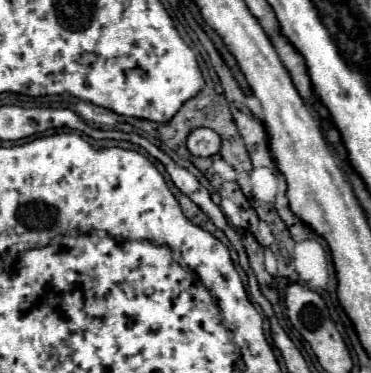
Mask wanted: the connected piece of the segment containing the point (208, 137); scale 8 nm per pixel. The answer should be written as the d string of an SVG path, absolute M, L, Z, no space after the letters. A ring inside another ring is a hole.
M196 128L188 134L188 150L192 156L214 156L220 150L220 138L210 128Z

